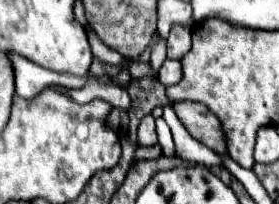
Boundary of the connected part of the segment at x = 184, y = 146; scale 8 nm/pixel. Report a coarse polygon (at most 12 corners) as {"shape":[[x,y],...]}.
{"shape":[[172,105],[164,120],[175,140],[175,154],[205,166],[221,166],[219,154],[193,140]]}

